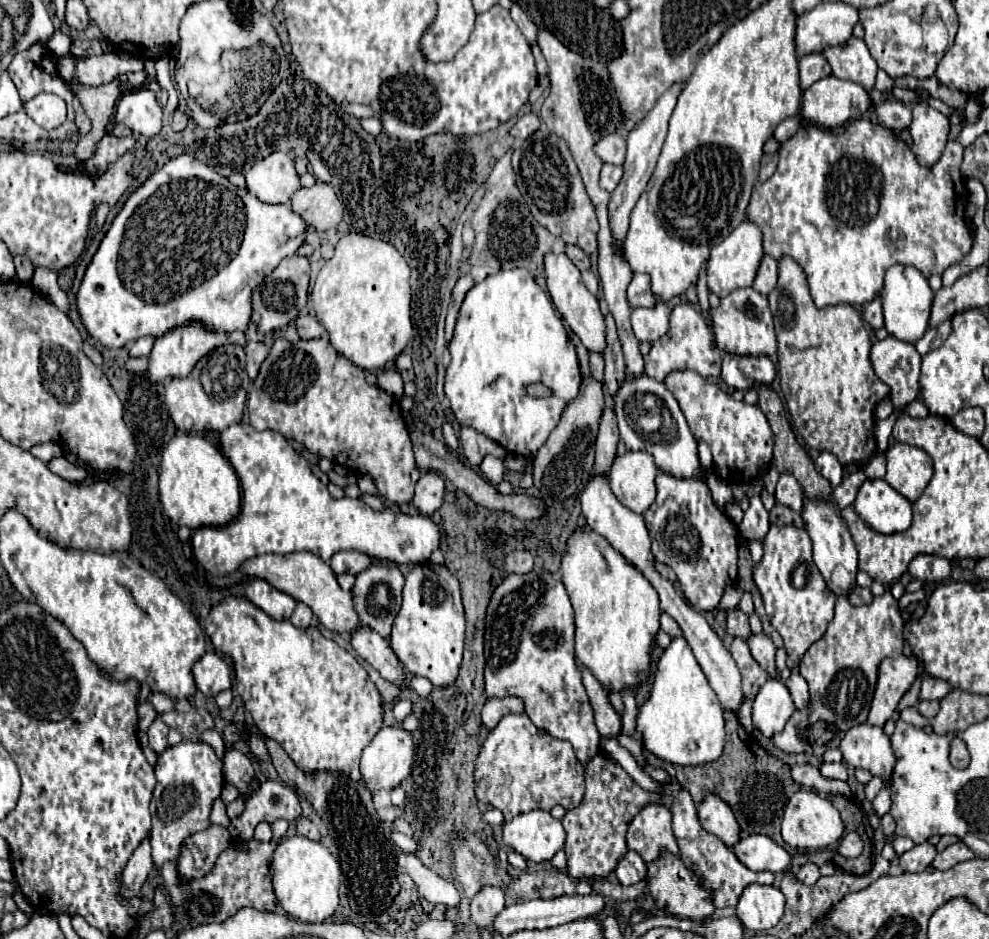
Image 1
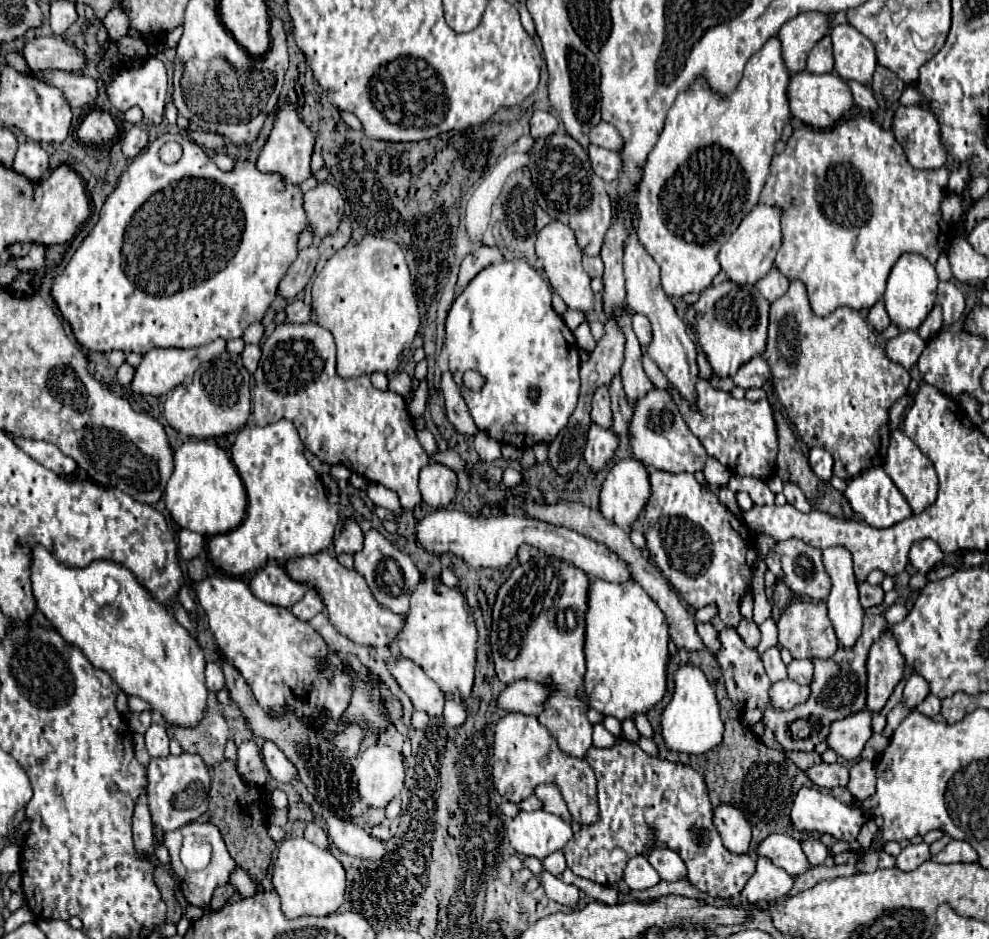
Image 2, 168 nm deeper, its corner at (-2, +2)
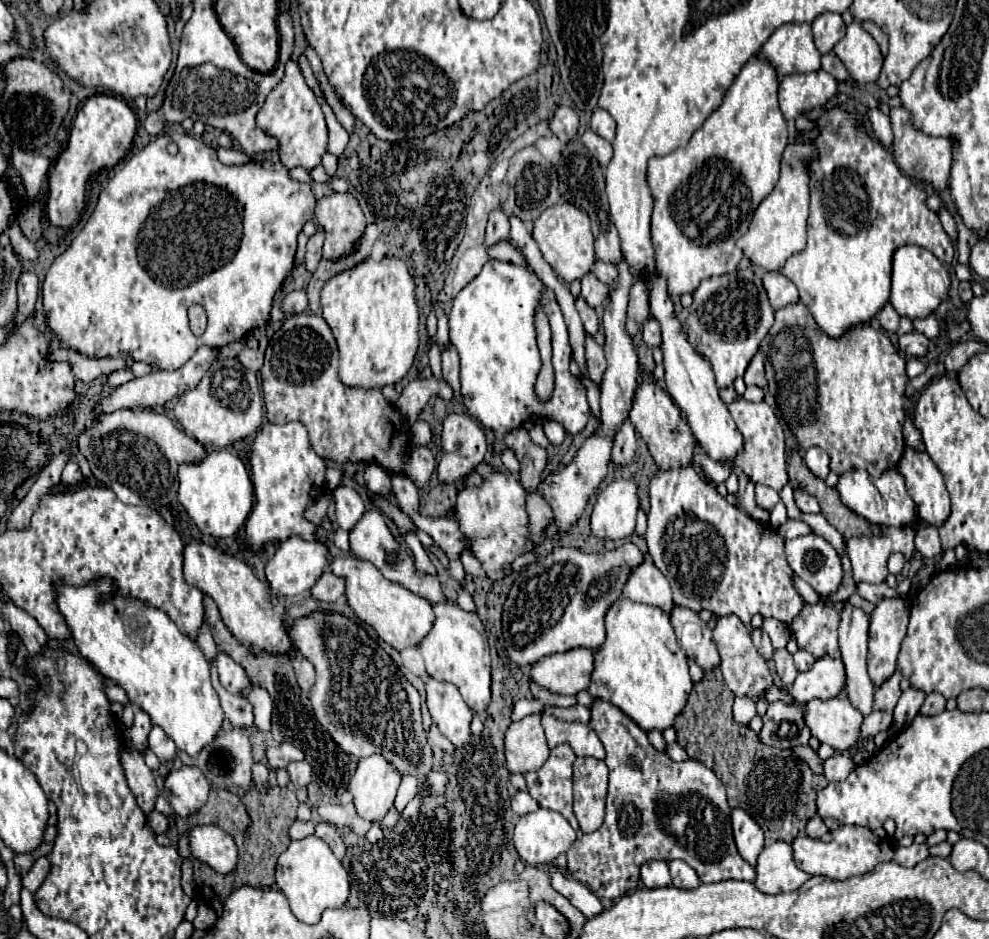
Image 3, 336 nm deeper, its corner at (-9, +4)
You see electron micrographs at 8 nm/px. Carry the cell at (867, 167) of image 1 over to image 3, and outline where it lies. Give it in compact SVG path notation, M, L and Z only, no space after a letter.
M831 108L817 120L817 130L819 136L815 138L815 156L807 166L811 192L807 246L803 252L793 254L779 272L785 272L785 276L799 288L801 302L811 310L819 328L837 338L851 326L871 320L889 300L891 266L897 248L917 244L941 260L943 226L937 212L927 210L925 188L901 172L893 154L889 154L889 150L885 150L885 146L867 132L867 126L857 112Z

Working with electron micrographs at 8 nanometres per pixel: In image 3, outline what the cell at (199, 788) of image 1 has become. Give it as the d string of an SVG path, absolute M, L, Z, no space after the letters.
M183 766L165 776L163 796L169 800L177 816L191 816L205 806L209 796L209 782L197 766Z

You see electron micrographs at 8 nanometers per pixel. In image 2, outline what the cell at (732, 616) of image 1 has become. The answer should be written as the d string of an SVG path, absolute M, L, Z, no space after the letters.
M742 618L740 626L736 630L738 630L740 638L746 642L746 646L750 646L750 648L758 646L758 642L760 642L760 630L758 630L758 626L752 620L744 620Z

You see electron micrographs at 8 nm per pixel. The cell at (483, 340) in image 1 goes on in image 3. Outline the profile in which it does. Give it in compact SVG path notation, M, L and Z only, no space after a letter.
M489 260L483 270L453 298L451 312L449 312L449 338L451 344L459 350L461 358L461 392L463 392L463 404L469 410L473 418L477 418L485 428L493 430L497 436L503 436L515 428L521 428L523 422L545 418L559 422L567 434L575 436L579 434L587 420L589 420L589 406L587 406L587 388L581 380L581 376L573 376L569 370L571 364L571 346L567 338L567 324L563 320L561 308L555 300L549 300L545 304L551 330L553 330L553 368L555 368L555 392L549 402L541 404L535 398L535 380L541 370L541 356L535 342L533 332L533 312L535 304L541 300L545 290L545 284L539 280L539 276L533 272L531 266L515 266L511 262L501 260Z

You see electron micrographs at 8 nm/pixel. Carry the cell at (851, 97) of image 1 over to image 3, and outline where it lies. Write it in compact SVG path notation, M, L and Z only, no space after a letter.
M825 70L783 76L779 84L779 106L789 122L813 108L825 106L833 96L837 96L837 80Z

